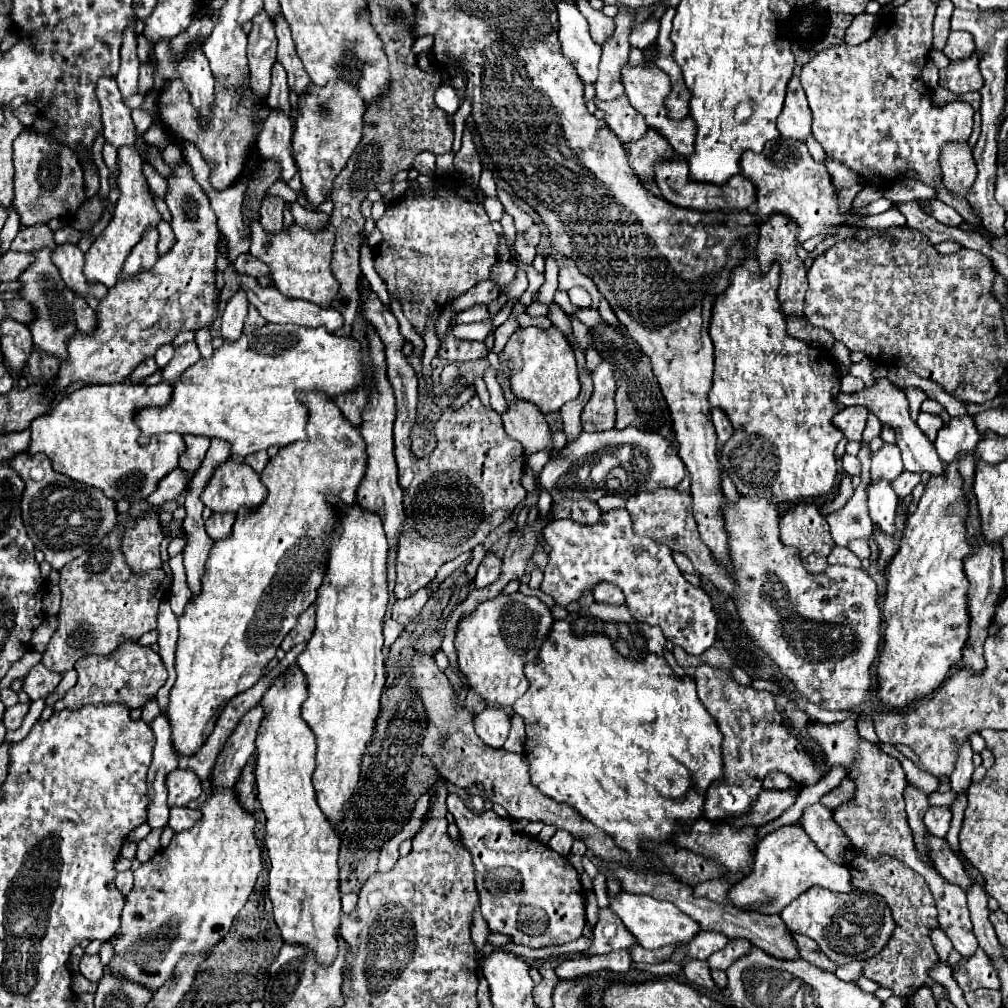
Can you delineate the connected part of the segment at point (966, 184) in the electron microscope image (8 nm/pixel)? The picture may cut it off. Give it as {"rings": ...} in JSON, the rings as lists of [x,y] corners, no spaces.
{"rings":[[[947,142],[947,146],[943,146],[941,166],[943,166],[943,184],[951,192],[965,196],[977,176],[977,168],[975,168],[975,160],[969,144]]]}

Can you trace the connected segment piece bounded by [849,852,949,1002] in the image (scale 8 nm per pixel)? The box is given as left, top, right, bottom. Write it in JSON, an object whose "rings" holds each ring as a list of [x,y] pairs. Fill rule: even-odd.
{"rings":[[[863,852],[853,854],[849,862],[849,872],[851,872],[851,886],[861,892],[875,892],[883,896],[895,920],[895,930],[887,946],[879,954],[865,960],[863,976],[877,982],[881,988],[889,988],[895,996],[901,996],[905,1000],[909,1000],[923,986],[927,986],[933,992],[937,1002],[949,998],[949,992],[945,990],[945,986],[931,980],[929,976],[929,970],[939,962],[939,956],[931,944],[929,934],[935,928],[939,928],[939,922],[937,922],[935,902],[925,880],[917,872],[907,868],[903,862],[891,856],[881,856],[873,860],[873,858],[867,858]]]}

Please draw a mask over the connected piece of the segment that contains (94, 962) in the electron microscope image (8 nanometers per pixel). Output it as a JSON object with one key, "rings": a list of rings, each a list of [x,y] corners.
{"rings":[[[97,954],[95,956],[83,956],[79,970],[89,982],[97,982],[103,976],[103,966],[101,966],[101,960]]]}

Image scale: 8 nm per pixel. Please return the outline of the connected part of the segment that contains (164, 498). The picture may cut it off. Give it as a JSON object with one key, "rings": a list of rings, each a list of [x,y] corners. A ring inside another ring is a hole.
{"rings":[[[175,468],[171,474],[167,474],[165,478],[159,480],[159,486],[155,488],[153,494],[149,494],[147,502],[151,506],[161,506],[163,502],[169,502],[173,498],[177,498],[183,490],[185,490],[185,484],[189,482],[189,476],[181,470],[181,468]]]}

